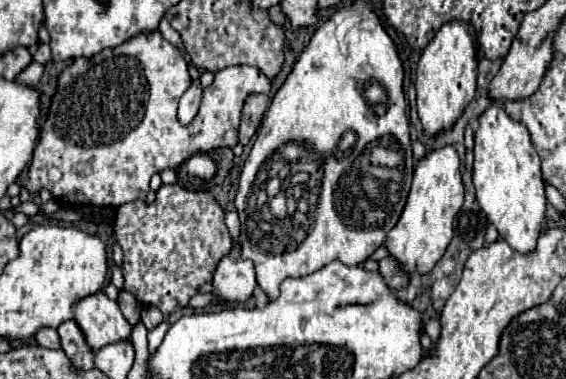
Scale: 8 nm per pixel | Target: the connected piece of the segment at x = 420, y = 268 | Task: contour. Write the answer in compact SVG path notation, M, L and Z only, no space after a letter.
M452 145L424 155L414 171L412 189L396 227L386 237L386 247L406 273L428 273L444 255L450 239L454 217L464 203L464 187L460 179L460 159Z

